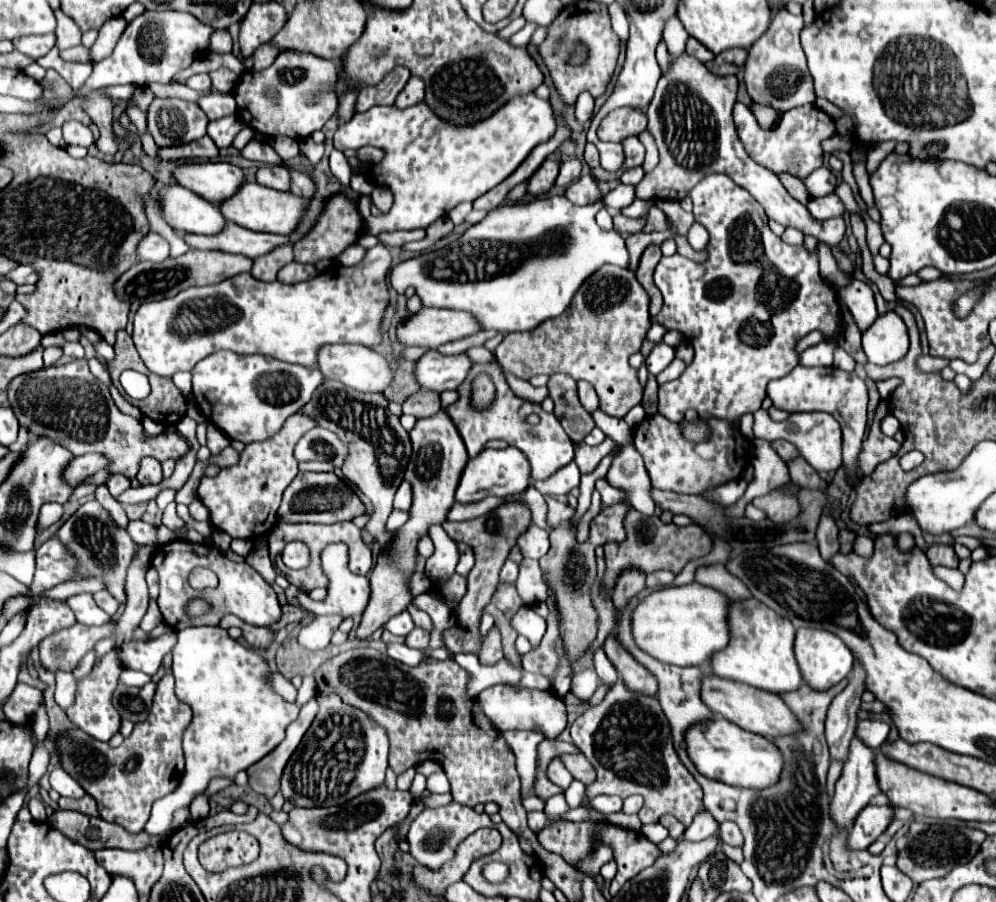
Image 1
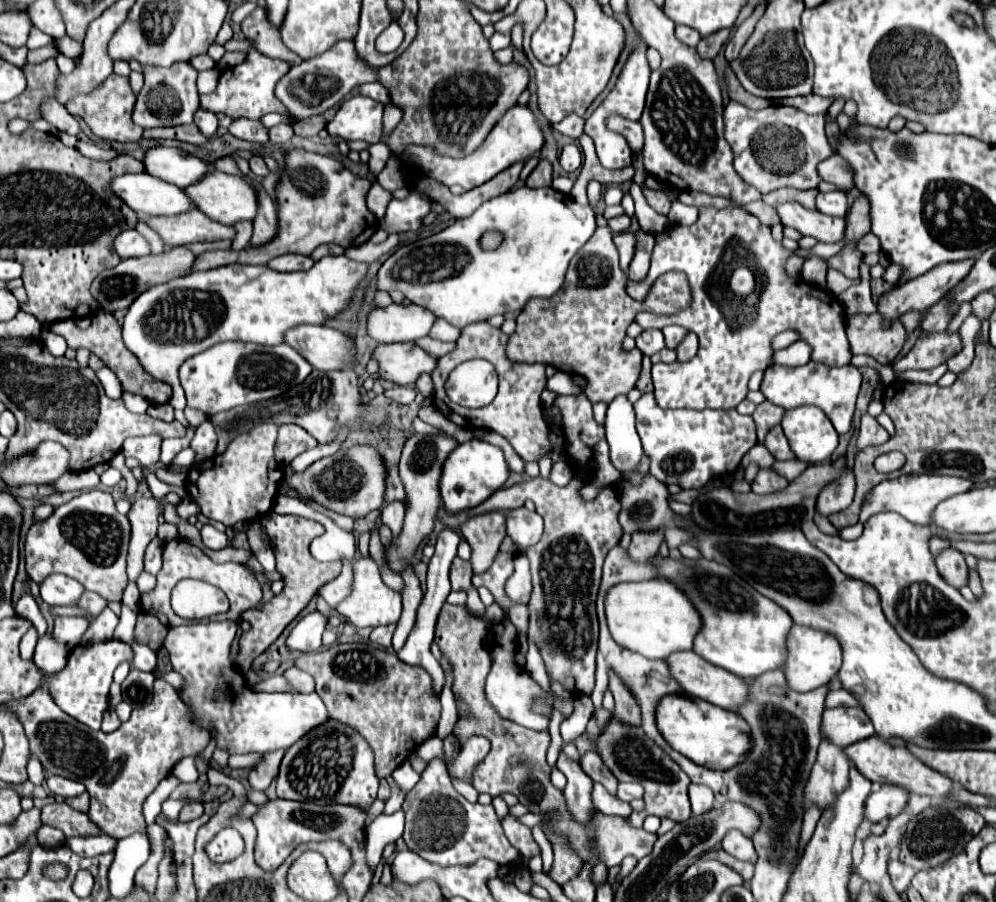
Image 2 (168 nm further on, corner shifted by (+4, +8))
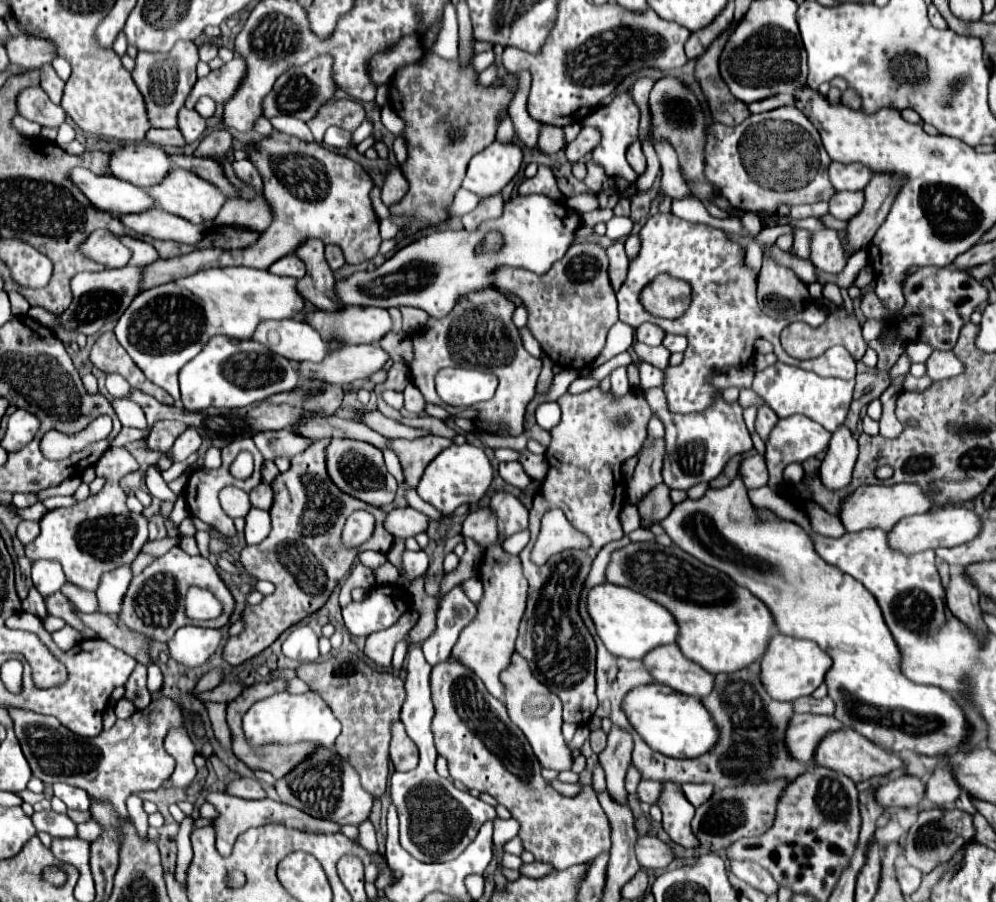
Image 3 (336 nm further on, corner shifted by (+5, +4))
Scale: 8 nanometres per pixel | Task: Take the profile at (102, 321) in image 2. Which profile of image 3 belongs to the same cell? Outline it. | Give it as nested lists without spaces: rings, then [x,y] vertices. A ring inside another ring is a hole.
[[[106,331],[96,339],[90,349],[90,363],[104,373],[122,375],[134,389],[152,395],[164,405],[172,405],[172,397],[164,389],[150,383],[144,373],[134,365],[134,361],[130,361],[130,355],[120,347],[114,331]]]

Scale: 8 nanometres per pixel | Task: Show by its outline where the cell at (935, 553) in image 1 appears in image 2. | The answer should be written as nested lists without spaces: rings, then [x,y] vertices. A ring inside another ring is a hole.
[[[945,549],[941,555],[935,557],[937,569],[941,573],[941,577],[953,585],[955,589],[961,589],[967,585],[969,579],[969,567],[965,563],[963,553],[959,553],[957,549]]]

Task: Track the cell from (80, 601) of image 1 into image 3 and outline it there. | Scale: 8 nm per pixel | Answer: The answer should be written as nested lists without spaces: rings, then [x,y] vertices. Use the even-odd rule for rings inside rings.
[[[36,561],[32,565],[32,581],[42,597],[50,597],[66,585],[66,577],[58,561]]]

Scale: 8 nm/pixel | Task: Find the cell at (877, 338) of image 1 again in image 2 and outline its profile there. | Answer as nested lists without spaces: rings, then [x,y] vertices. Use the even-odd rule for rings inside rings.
[[[975,259],[949,261],[947,265],[937,265],[931,273],[919,275],[905,285],[899,285],[885,293],[877,305],[885,319],[899,319],[909,309],[929,309],[939,301],[949,289],[953,289],[971,271]]]

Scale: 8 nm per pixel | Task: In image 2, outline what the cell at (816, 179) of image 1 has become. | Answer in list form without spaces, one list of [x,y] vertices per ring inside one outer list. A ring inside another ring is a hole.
[[[839,155],[825,159],[819,165],[819,175],[823,181],[833,183],[835,187],[839,187],[843,191],[851,191],[855,187],[851,165],[847,165],[847,161],[843,161],[843,157],[839,157]]]

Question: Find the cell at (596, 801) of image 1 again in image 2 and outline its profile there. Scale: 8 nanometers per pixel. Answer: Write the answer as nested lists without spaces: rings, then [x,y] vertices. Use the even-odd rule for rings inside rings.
[[[619,783],[619,791],[617,791],[617,797],[621,801],[633,801],[633,799],[639,799],[643,797],[643,787],[639,783]]]

